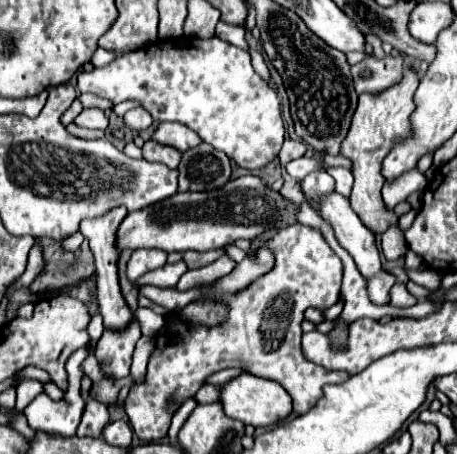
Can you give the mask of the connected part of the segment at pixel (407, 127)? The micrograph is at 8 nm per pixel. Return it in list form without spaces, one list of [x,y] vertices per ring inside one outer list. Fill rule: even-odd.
[[[406,69],[402,83],[378,93],[378,95],[362,95],[358,101],[358,109],[352,117],[352,127],[348,137],[340,145],[340,155],[352,161],[352,175],[354,175],[354,189],[350,195],[350,205],[360,217],[360,221],[374,233],[382,235],[388,227],[398,225],[398,215],[394,209],[388,209],[382,201],[380,189],[384,185],[382,177],[382,159],[390,153],[396,143],[410,137],[412,123],[410,117],[414,113],[414,93],[418,87],[418,73]]]

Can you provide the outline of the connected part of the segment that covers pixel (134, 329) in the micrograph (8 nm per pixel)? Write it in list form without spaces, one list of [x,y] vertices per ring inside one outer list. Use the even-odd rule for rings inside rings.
[[[136,317],[124,329],[104,329],[102,337],[96,343],[94,355],[98,357],[102,369],[112,379],[128,377],[130,361],[136,341],[140,339],[140,323]]]

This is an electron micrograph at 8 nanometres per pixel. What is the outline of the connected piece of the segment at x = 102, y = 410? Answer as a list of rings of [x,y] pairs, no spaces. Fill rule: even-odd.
[[[90,399],[84,407],[82,421],[78,425],[76,437],[100,437],[104,425],[110,421],[108,407],[96,399]]]

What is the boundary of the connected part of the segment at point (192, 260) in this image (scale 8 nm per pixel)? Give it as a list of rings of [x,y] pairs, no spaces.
[[[216,249],[216,251],[204,251],[204,253],[198,253],[198,251],[186,251],[184,253],[184,263],[188,265],[188,269],[200,269],[204,265],[210,265],[212,261],[216,261],[218,257],[224,255],[224,249]]]

